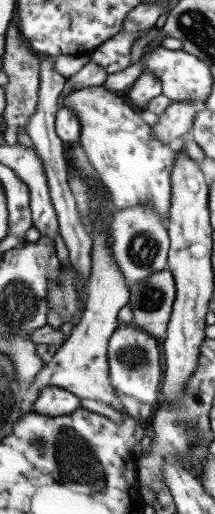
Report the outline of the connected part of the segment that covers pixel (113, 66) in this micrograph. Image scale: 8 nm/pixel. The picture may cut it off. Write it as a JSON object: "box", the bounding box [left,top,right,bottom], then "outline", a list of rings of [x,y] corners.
{"box":[90,28,152,74],"outline":[[[152,28],[140,30],[140,33],[126,35],[116,34],[110,39],[102,42],[91,54],[90,62],[96,62],[107,74],[121,72],[130,66],[130,46],[132,41],[148,33]]]}

